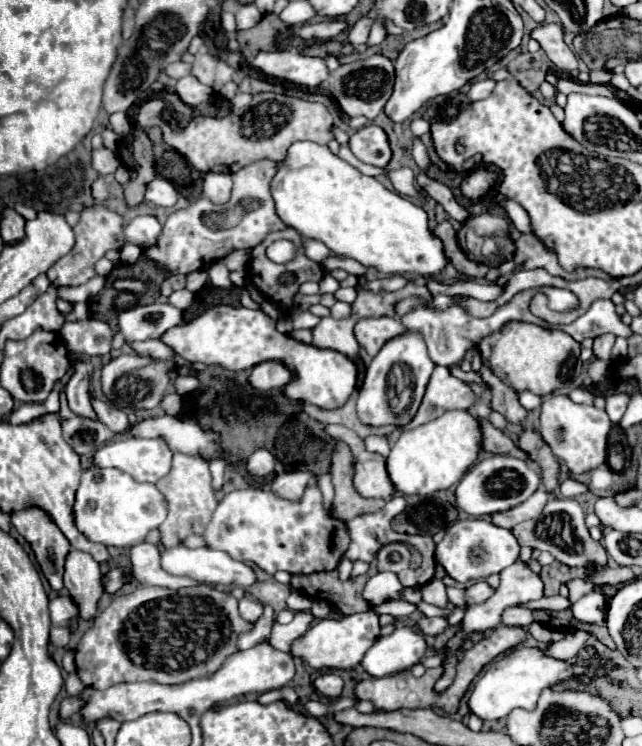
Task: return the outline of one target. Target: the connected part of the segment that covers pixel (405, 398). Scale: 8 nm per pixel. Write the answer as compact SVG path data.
M406 331L402 337L390 339L366 369L366 379L356 403L358 419L364 425L372 427L384 427L384 425L406 427L414 419L422 403L432 371L434 363L430 361L426 345L422 337L418 337L418 333Z

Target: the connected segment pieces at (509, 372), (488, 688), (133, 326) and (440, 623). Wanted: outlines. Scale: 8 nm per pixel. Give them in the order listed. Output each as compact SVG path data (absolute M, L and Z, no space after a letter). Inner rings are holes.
M514 321L504 325L498 333L484 337L478 343L482 361L490 365L492 373L498 375L506 385L516 391L532 391L540 397L562 389L560 367L566 359L580 353L580 343L560 329L546 329L534 323Z
M516 647L516 649L512 649L512 653L506 653L502 659L492 661L486 667L486 671L478 677L478 681L474 685L468 707L480 719L496 721L496 719L506 717L516 707L532 711L538 703L542 689L554 687L556 683L564 683L568 679L576 679L584 685L590 685L592 679L604 677L612 669L616 669L616 663L602 657L594 647L582 647L578 651L576 663L568 663L564 659L554 659L554 657L546 655L546 651L542 647Z
M152 303L126 309L118 315L118 333L126 343L160 339L166 329L182 323L182 311L168 303Z
M422 617L422 619L418 619L416 627L418 627L418 631L422 635L438 635L438 633L442 633L448 627L448 621L446 619L448 617L432 617L432 619Z

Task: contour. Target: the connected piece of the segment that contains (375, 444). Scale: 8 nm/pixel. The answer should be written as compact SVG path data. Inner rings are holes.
M368 437L364 443L366 443L366 449L370 453L380 453L380 455L388 455L390 453L390 443L384 437Z

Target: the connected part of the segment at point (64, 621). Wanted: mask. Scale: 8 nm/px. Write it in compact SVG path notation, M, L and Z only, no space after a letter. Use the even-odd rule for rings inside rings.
M58 595L50 601L50 619L56 627L70 627L70 623L76 619L78 607L72 603L70 597Z

